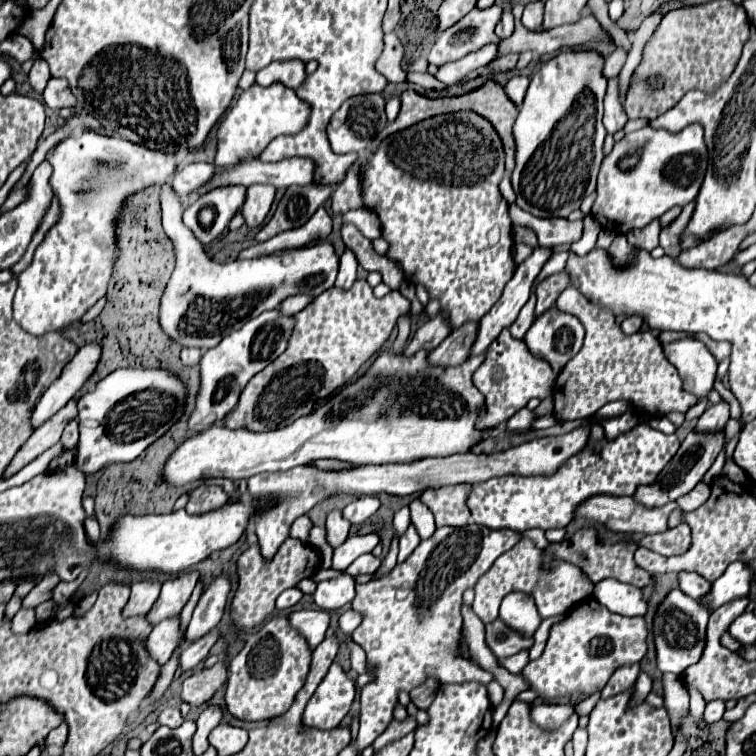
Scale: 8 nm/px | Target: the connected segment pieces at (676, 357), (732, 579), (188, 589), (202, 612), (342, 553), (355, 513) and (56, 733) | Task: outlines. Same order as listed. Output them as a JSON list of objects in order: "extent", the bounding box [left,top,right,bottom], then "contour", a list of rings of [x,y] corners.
[{"extent":[665,337,717,399],"contour":[[[685,337],[665,345],[665,357],[677,367],[683,385],[697,399],[707,399],[713,391],[717,361],[695,337]]]},{"extent":[699,561,751,613],"contour":[[[735,561],[725,569],[725,573],[717,581],[711,583],[709,593],[699,599],[699,605],[711,613],[713,609],[719,609],[729,601],[745,597],[749,593],[749,583],[751,571],[741,561]]]},{"extent":[147,571,199,625],"contour":[[[191,571],[189,575],[167,579],[161,585],[159,599],[155,601],[155,605],[147,613],[147,621],[151,625],[157,625],[163,619],[177,617],[181,613],[181,609],[185,607],[185,603],[189,601],[189,597],[191,597],[191,593],[193,593],[193,589],[197,585],[197,579],[199,579],[197,571]]]},{"extent":[185,575,231,643],"contour":[[[221,575],[201,595],[201,599],[199,599],[199,603],[197,603],[197,607],[193,611],[193,619],[191,619],[191,623],[187,627],[187,633],[185,633],[185,639],[189,643],[193,643],[199,637],[207,635],[221,621],[229,589],[231,589],[231,585],[229,585],[227,577]]]},{"extent":[331,533,379,569],"contour":[[[377,533],[351,535],[343,545],[337,547],[337,551],[333,551],[331,569],[347,569],[359,555],[371,553],[377,543],[379,543]]]},{"extent":[343,495,379,527],"contour":[[[367,495],[367,497],[359,497],[357,501],[353,501],[351,505],[347,505],[345,509],[343,509],[343,517],[347,519],[347,521],[351,521],[351,525],[355,525],[355,527],[361,527],[361,525],[365,525],[365,521],[379,509],[379,499],[377,497],[371,497],[371,495]]]},{"extent":[45,723,67,747],"contour":[[[61,723],[57,729],[53,729],[53,731],[47,735],[45,745],[47,745],[47,747],[49,747],[49,745],[59,745],[59,747],[63,747],[65,741],[67,741],[67,725]]]}]

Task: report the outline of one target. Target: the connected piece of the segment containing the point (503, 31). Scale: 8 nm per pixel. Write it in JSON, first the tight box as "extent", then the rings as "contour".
{"extent":[495,9,515,37],"contour":[[[505,9],[505,11],[503,11],[503,17],[501,17],[501,21],[497,23],[497,29],[495,29],[495,33],[497,33],[499,37],[509,37],[509,35],[513,33],[513,29],[515,29],[515,17],[513,17],[511,9]]]}

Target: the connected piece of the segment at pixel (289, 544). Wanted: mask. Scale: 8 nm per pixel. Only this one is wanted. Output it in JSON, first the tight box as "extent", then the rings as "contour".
{"extent":[229,535,321,629],"contour":[[[247,535],[247,551],[241,553],[237,561],[237,589],[231,599],[229,617],[237,629],[253,629],[261,625],[273,611],[275,611],[275,599],[289,587],[295,587],[301,579],[313,577],[321,569],[321,557],[315,547],[309,543],[303,543],[301,539],[287,537],[281,545],[281,549],[271,557],[271,561],[265,561],[261,557],[261,547],[257,545],[257,535]]]}

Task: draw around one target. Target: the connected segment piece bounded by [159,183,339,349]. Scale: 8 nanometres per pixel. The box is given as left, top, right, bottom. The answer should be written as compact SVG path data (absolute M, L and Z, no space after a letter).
M167 183L161 191L161 213L163 229L177 251L177 267L161 297L159 321L165 333L173 337L173 341L177 341L181 347L211 349L213 345L219 345L225 333L237 331L239 325L243 325L249 317L257 317L263 311L275 309L285 297L297 293L317 297L335 283L339 257L335 255L329 241L319 241L315 245L247 261L217 263L207 257L201 243L183 225L183 207Z

